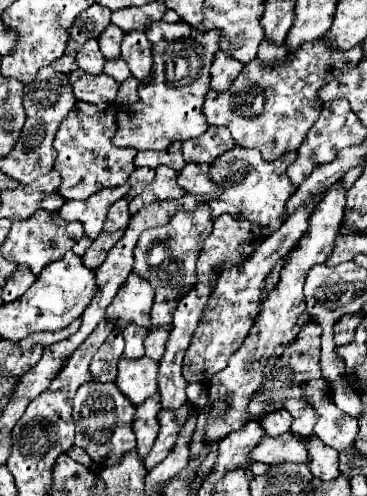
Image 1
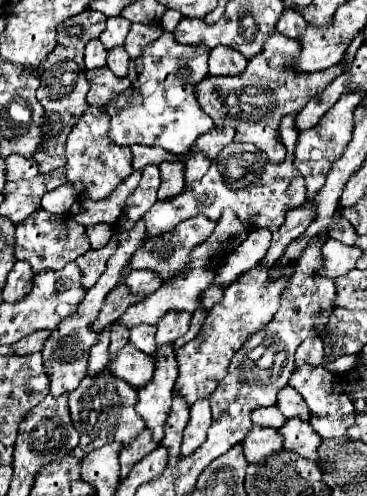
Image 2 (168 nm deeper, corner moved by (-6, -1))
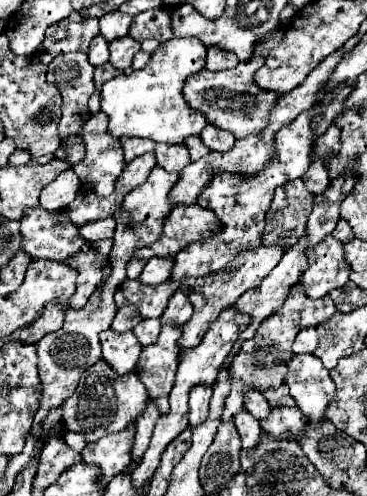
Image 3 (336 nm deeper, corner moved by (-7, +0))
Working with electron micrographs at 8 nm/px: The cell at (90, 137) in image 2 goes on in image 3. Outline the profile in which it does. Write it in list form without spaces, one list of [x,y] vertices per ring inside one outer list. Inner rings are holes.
[[[95,113],[91,115],[91,119],[83,125],[81,129],[81,135],[85,139],[85,147],[87,147],[87,153],[85,153],[85,159],[79,163],[79,165],[73,165],[73,171],[77,173],[81,185],[89,191],[93,191],[95,195],[109,195],[113,191],[113,185],[117,181],[117,177],[121,175],[123,167],[125,167],[125,161],[123,161],[123,149],[121,149],[121,143],[117,137],[111,137],[107,133],[107,115],[105,113]]]

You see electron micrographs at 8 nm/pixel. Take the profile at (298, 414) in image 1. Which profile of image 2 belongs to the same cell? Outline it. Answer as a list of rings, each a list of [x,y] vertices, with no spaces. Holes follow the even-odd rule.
[[[290,386],[282,388],[278,392],[278,400],[276,400],[276,406],[282,414],[286,414],[286,418],[302,418],[302,420],[308,420],[310,412],[308,412],[308,406],[304,402],[304,398]]]

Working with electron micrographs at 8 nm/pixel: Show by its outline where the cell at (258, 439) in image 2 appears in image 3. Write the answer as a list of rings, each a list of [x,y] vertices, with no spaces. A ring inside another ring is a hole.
[[[247,409],[239,411],[233,421],[237,425],[243,449],[255,447],[259,443],[259,439],[261,439],[261,425],[259,425],[259,421],[255,417],[251,417],[251,413],[247,413]]]

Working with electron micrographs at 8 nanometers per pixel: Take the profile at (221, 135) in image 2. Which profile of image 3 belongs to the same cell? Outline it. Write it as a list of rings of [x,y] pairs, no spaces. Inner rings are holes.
[[[207,125],[201,131],[201,139],[211,151],[227,151],[235,143],[235,137],[231,137],[231,133],[227,133],[227,131],[223,131],[223,129],[215,127],[215,125]]]

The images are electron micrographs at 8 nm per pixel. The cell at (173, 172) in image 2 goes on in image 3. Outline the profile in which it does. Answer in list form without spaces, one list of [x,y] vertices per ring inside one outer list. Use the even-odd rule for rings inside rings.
[[[157,143],[155,157],[157,157],[157,165],[163,167],[165,171],[171,171],[171,173],[181,173],[183,167],[187,167],[191,163],[185,145]]]

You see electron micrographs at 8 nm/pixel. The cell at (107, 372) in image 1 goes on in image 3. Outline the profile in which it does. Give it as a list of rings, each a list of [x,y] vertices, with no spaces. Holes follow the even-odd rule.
[[[123,307],[123,309],[117,309],[117,315],[113,319],[113,325],[111,329],[117,331],[117,333],[125,333],[125,331],[131,331],[143,317],[139,317],[139,309],[135,307]]]

